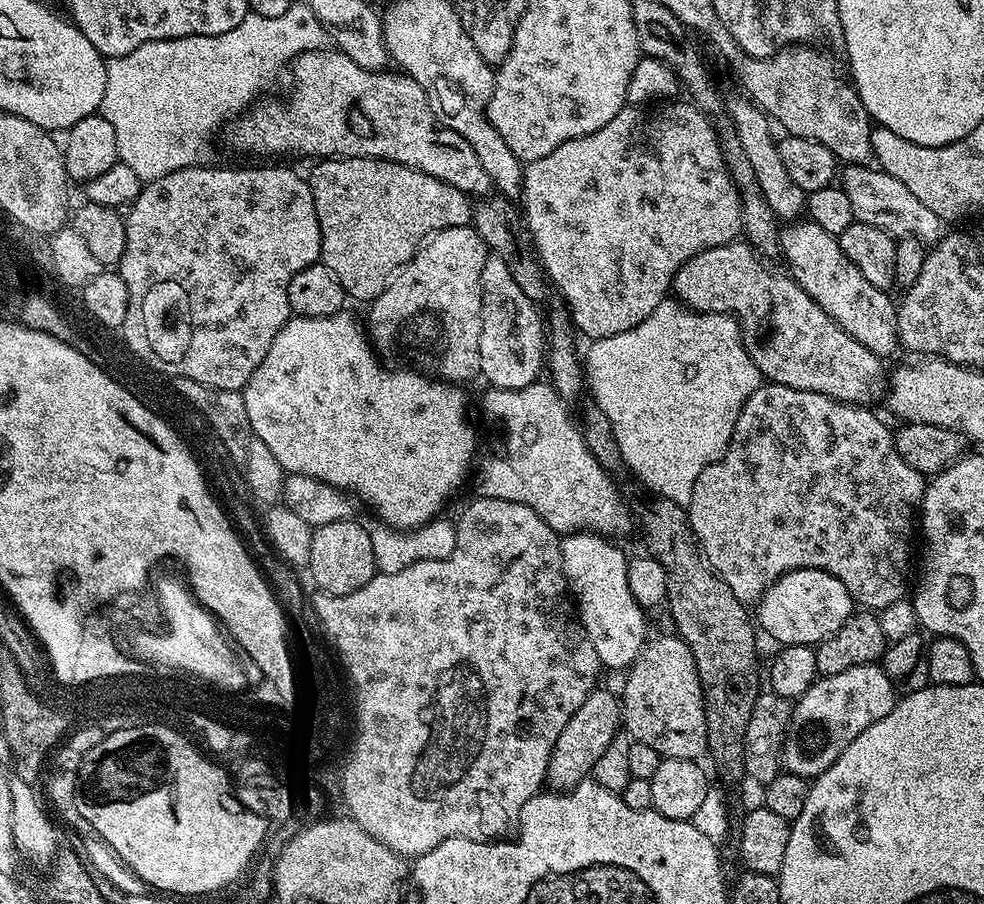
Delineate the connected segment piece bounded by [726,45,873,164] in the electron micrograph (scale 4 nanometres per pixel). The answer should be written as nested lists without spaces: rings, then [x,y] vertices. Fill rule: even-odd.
[[[793,45],[791,48],[784,48],[782,51],[778,51],[772,56],[758,59],[756,64],[748,64],[748,68],[736,68],[736,64],[726,64],[726,66],[729,73],[733,76],[733,79],[740,82],[743,87],[741,88],[743,93],[747,95],[749,99],[755,101],[779,127],[781,125],[784,128],[783,131],[787,135],[810,138],[812,141],[822,142],[823,145],[826,145],[826,147],[836,155],[837,159],[840,159],[846,164],[867,163],[871,159],[872,147],[870,146],[870,134],[872,133],[873,125],[871,116],[868,115],[868,111],[865,108],[865,104],[861,101],[855,87],[847,79],[844,79],[844,81],[838,76],[831,60],[826,56],[823,57],[818,51],[812,49],[812,46]]]

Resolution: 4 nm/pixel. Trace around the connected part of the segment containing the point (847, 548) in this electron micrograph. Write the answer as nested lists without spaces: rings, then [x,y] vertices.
[[[771,382],[761,383],[760,388],[754,390],[754,394],[750,394],[750,398],[742,406],[742,414],[738,414],[738,422],[734,422],[734,434],[730,438],[728,449],[720,455],[719,460],[715,460],[710,466],[706,466],[706,470],[702,470],[702,474],[698,474],[698,482],[694,482],[694,494],[690,494],[690,502],[686,506],[688,521],[694,530],[696,541],[700,544],[700,551],[703,552],[704,559],[707,560],[709,566],[724,579],[726,586],[730,586],[730,590],[739,593],[742,588],[740,580],[748,588],[763,590],[767,588],[768,585],[774,583],[782,574],[793,572],[799,568],[817,568],[823,572],[829,572],[834,578],[838,578],[838,582],[842,582],[842,586],[846,586],[846,590],[852,595],[853,601],[855,601],[861,609],[883,610],[886,606],[890,606],[894,602],[905,599],[906,592],[904,592],[904,587],[908,584],[908,563],[912,560],[912,523],[914,523],[915,520],[917,523],[917,509],[924,503],[926,477],[924,477],[914,466],[906,466],[906,462],[902,462],[902,458],[899,456],[898,450],[896,449],[896,438],[893,429],[891,427],[888,429],[872,411],[873,409],[868,406],[843,404],[841,400],[831,400],[826,394],[818,394],[817,392],[811,392],[810,390],[798,390],[797,388],[773,384]]]

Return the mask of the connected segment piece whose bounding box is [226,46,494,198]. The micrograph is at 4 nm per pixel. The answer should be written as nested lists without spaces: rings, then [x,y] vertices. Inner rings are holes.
[[[328,46],[302,53],[291,61],[290,72],[291,68],[292,89],[288,92],[288,100],[257,99],[227,125],[229,130],[234,130],[234,140],[226,141],[233,153],[252,156],[316,156],[312,158],[372,156],[376,160],[389,160],[416,168],[419,172],[430,174],[468,193],[472,198],[484,198],[493,191],[490,174],[486,174],[482,162],[478,162],[478,154],[474,154],[470,142],[437,120],[422,86],[418,86],[414,78],[396,70],[368,70],[346,58],[344,52]]]

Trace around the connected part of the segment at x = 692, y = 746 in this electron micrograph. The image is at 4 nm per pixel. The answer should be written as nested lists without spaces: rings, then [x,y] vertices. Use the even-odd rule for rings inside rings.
[[[653,635],[627,669],[628,681],[622,691],[622,724],[632,740],[654,746],[663,759],[699,761],[700,755],[708,752],[704,689],[700,687],[700,672],[687,642],[679,635],[671,635]]]

